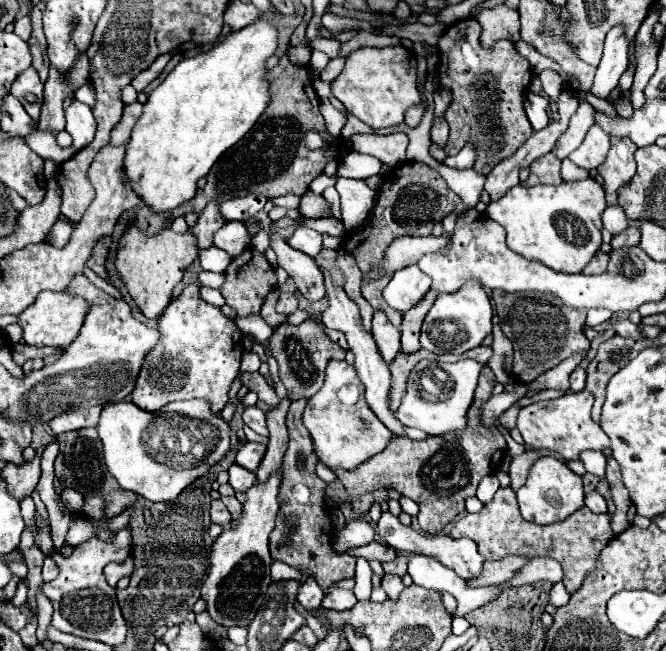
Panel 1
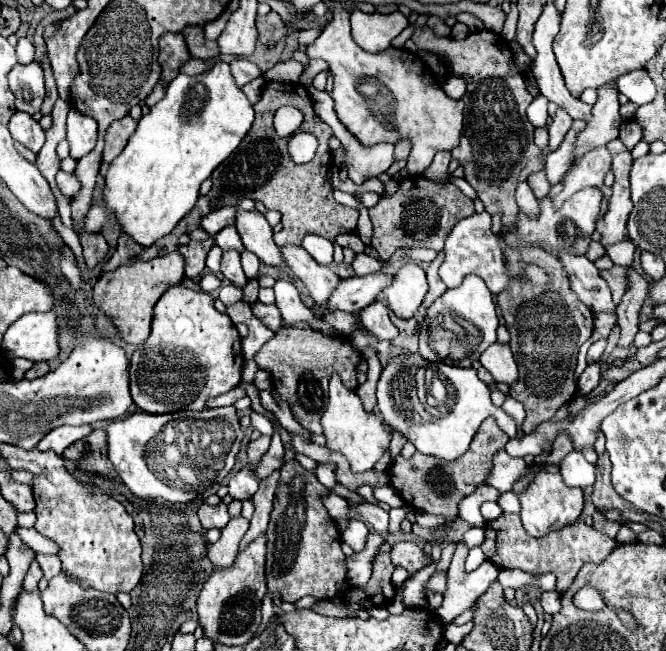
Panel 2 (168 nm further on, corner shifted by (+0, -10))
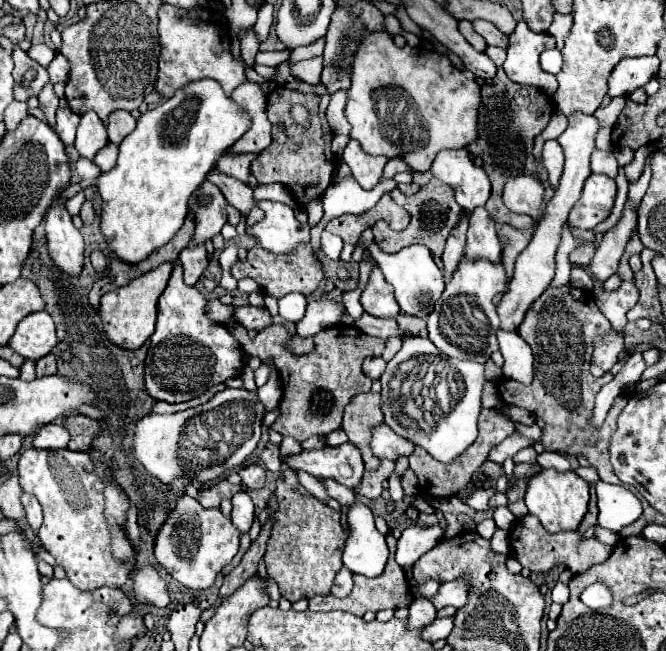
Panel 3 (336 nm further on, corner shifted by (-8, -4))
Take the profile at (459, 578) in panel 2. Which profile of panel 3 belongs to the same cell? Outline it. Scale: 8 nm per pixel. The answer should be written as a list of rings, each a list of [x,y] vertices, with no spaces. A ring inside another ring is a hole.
[[[444,582],[440,584],[438,592],[430,598],[430,602],[436,606],[436,610],[444,606],[462,608],[468,602],[468,584],[466,582]]]

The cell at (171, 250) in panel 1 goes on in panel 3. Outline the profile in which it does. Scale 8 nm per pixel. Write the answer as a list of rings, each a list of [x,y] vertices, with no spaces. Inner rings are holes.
[[[172,264],[158,266],[156,270],[142,274],[142,278],[134,278],[128,286],[122,286],[116,292],[108,292],[102,296],[100,300],[100,318],[104,324],[102,332],[112,344],[116,342],[116,346],[122,346],[124,350],[136,350],[152,336],[156,326],[156,304],[166,288],[170,272]]]

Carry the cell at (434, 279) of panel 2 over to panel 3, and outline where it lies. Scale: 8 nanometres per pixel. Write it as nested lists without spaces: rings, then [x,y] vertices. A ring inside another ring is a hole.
[[[466,214],[460,216],[460,222],[450,230],[450,236],[446,240],[446,248],[442,254],[444,270],[446,274],[452,274],[464,254],[464,244],[466,244],[466,230],[468,230],[468,218]]]

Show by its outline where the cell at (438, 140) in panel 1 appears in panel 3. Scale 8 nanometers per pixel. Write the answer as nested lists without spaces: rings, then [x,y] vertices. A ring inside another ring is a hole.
[[[444,150],[436,156],[432,174],[454,188],[456,202],[470,214],[488,202],[490,180],[468,156],[468,150]]]

